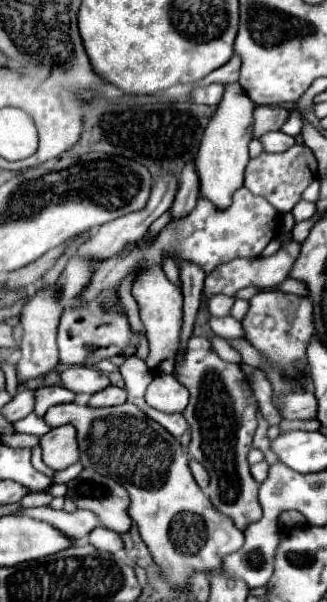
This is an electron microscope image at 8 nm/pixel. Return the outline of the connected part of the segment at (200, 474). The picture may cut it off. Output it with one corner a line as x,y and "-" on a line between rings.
191,460
191,462
189,462
189,466
191,466
191,472
193,472
193,476
195,476
197,484
205,490
205,488
209,486
209,474
207,474
207,470
205,470
197,460

